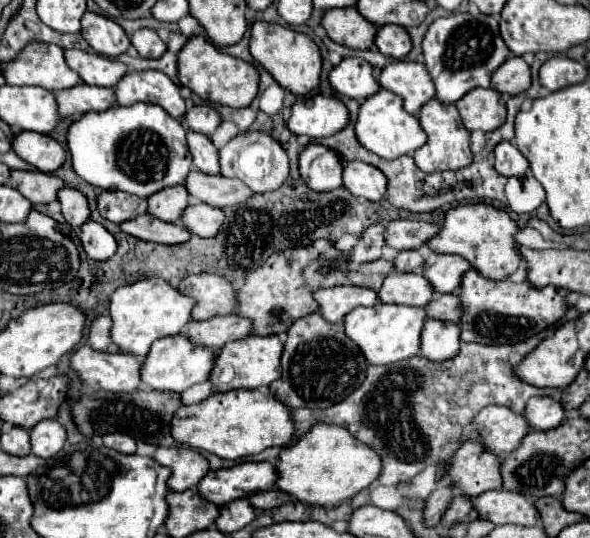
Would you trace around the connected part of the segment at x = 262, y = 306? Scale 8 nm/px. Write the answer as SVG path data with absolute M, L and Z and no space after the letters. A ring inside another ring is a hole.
M317 240L317 242L313 242L313 246L307 246L307 248L293 248L287 252L277 252L271 258L267 258L267 262L261 268L249 272L245 276L245 284L237 290L237 314L243 318L249 318L253 322L253 334L257 334L257 336L281 334L281 332L287 332L289 326L297 318L303 318L317 310L317 302L313 302L315 290L333 288L333 286L341 286L341 284L349 284L347 252L335 250L333 244L327 240Z

